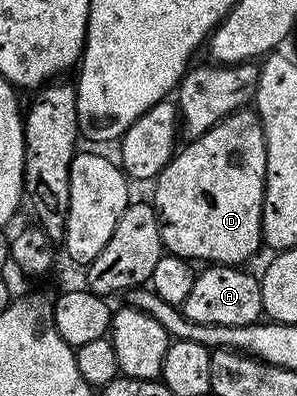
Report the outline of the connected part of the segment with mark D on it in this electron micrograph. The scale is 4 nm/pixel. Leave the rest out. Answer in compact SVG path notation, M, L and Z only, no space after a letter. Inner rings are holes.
M256 112L232 113L215 127L211 127L207 135L188 142L184 148L174 153L152 186L154 189L151 204L157 210L157 218L161 220L162 246L172 256L183 257L193 263L201 261L200 263L238 267L249 263L245 261L251 260L263 249L261 212L264 209L266 171L264 131Z

